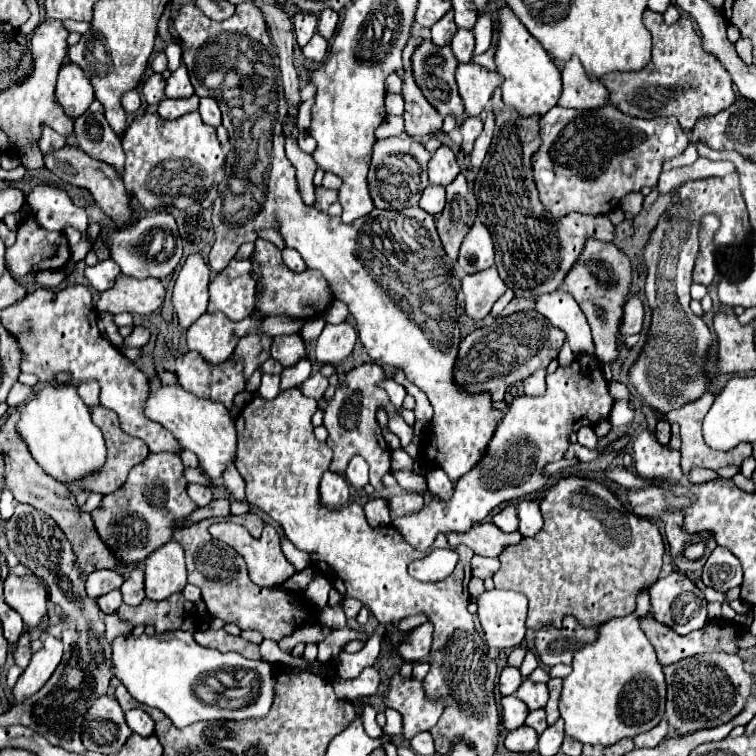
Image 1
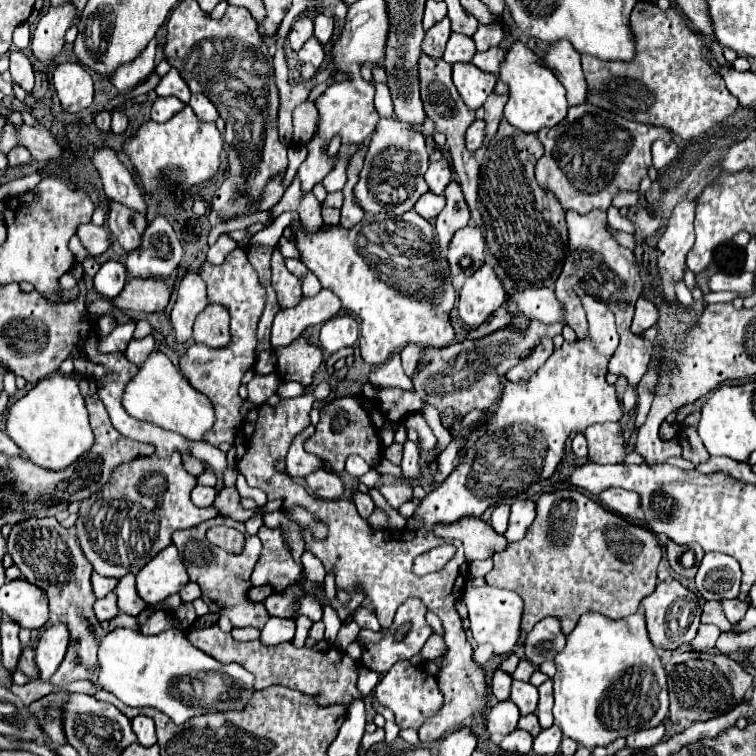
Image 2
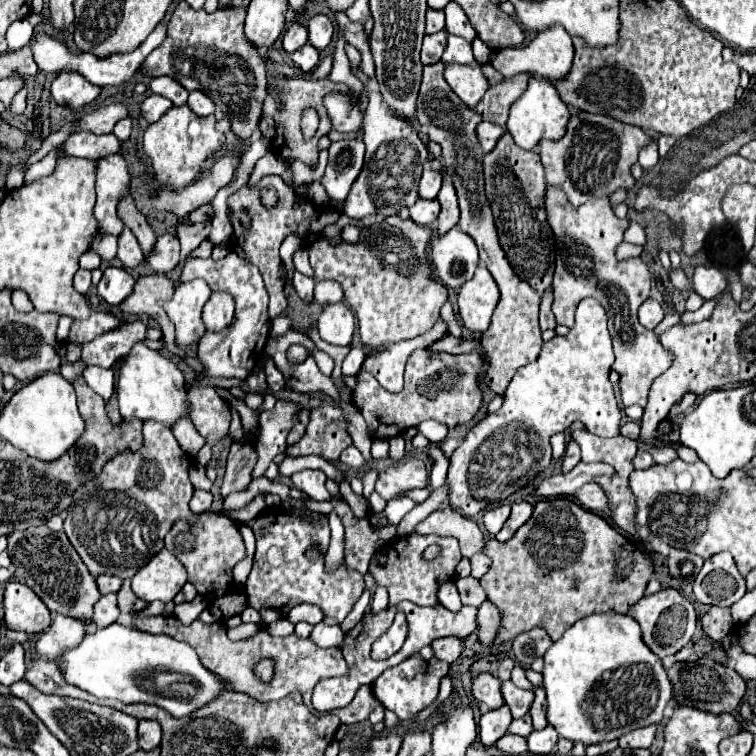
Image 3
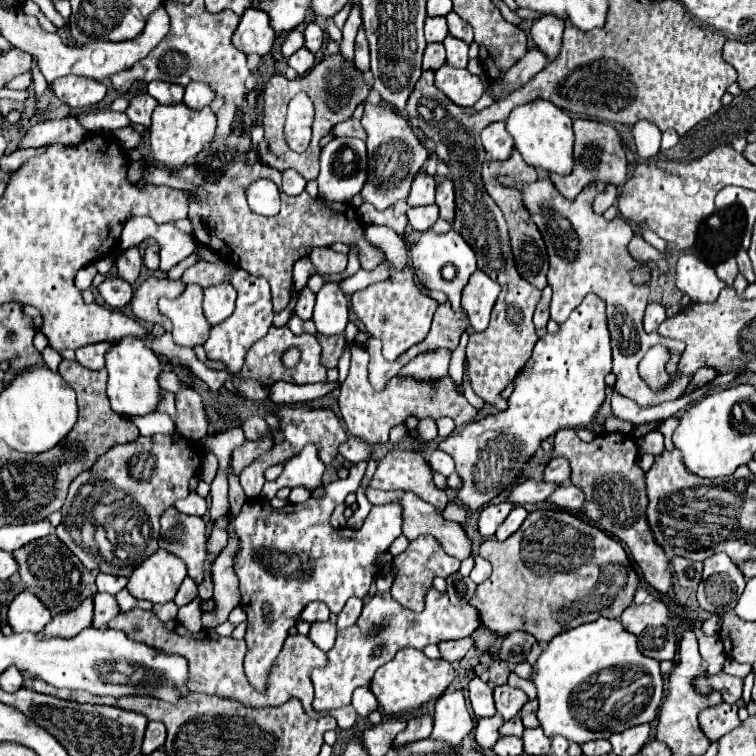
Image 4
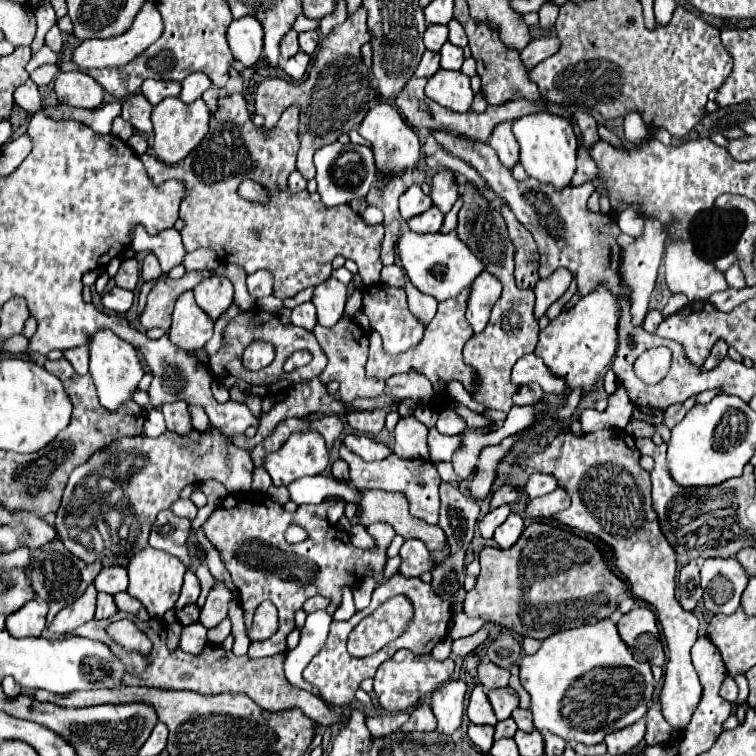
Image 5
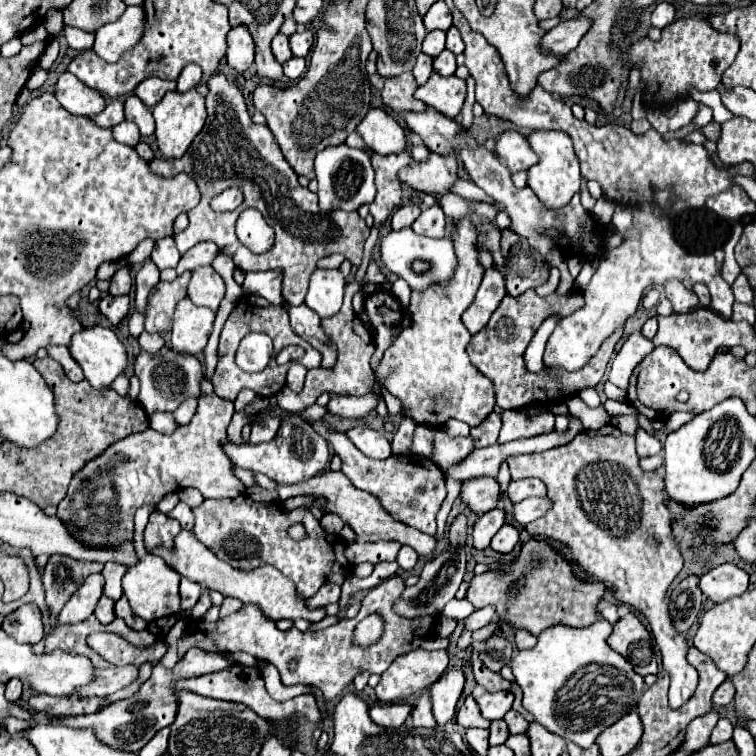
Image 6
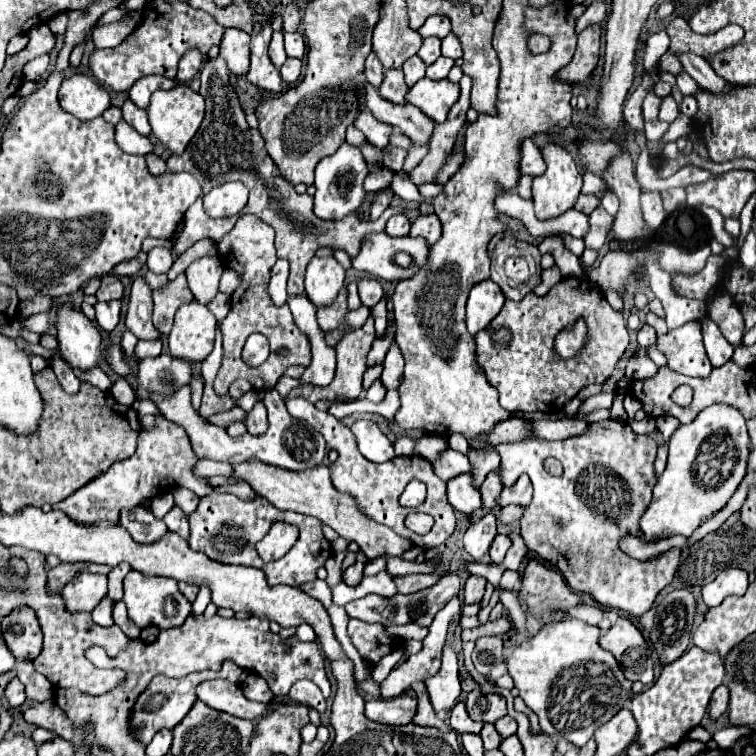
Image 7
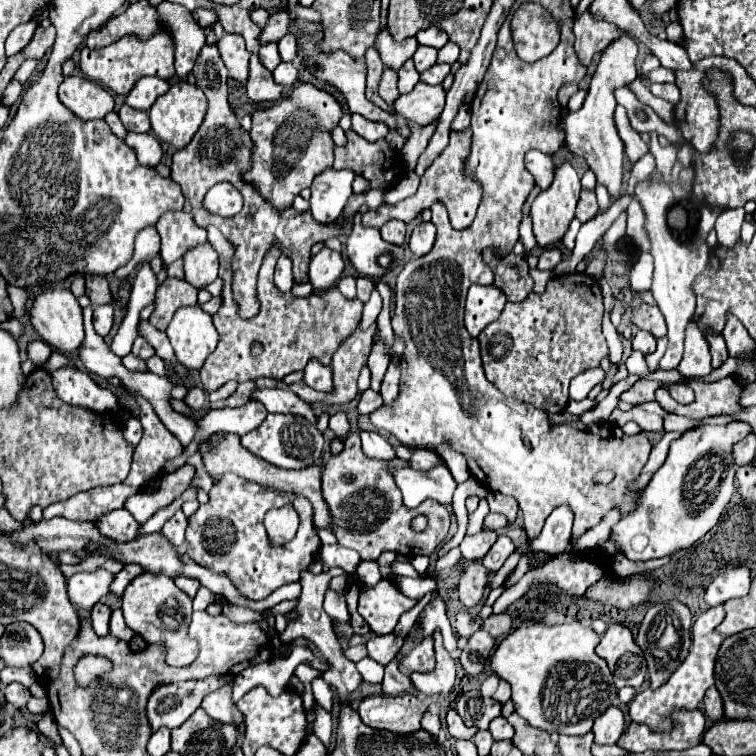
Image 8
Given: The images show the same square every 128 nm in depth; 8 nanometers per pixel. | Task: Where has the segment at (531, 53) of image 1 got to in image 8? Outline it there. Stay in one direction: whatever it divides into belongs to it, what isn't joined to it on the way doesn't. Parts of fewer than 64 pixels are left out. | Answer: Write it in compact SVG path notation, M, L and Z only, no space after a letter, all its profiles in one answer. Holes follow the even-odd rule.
M562 162L560 166L556 166L552 186L550 186L548 190L542 190L542 192L536 196L536 200L532 202L532 210L530 210L538 246L550 248L550 246L554 246L558 240L562 240L564 232L568 230L568 224L570 224L572 218L574 218L574 208L576 208L580 190L582 190L580 176L578 176L576 170L572 168L572 164L570 164L570 162Z

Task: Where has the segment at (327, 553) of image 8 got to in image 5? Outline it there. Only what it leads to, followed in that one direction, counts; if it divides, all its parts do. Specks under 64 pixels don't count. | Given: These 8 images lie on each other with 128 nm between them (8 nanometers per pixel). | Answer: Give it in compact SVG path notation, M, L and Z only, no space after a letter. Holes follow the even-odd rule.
M316 596L316 598L310 598L310 600L304 602L304 612L306 612L306 614L312 614L312 612L316 612L316 610L324 610L328 604L330 604L328 598Z

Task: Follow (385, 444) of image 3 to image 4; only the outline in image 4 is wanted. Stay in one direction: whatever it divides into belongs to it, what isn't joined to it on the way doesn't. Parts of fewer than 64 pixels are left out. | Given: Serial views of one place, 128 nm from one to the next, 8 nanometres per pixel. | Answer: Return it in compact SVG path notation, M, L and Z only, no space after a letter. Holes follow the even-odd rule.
M360 462L356 466L350 468L350 476L346 480L336 480L326 488L326 496L322 500L306 500L302 504L286 504L284 508L272 508L268 500L258 498L252 502L246 502L242 506L242 512L230 520L228 524L228 532L236 532L240 536L240 552L236 556L234 562L234 570L236 576L240 578L240 592L242 592L242 610L248 616L248 630L244 640L248 642L248 652L246 652L246 660L244 660L244 668L246 668L246 676L250 680L250 684L262 692L264 688L268 688L268 668L272 668L272 664L276 662L276 656L282 650L284 638L288 636L288 628L296 624L298 614L302 612L302 608L308 602L324 602L332 614L340 614L346 600L352 596L358 598L366 598L370 592L370 586L376 578L376 558L380 552L388 550L388 546L392 544L394 538L398 538L402 534L402 512L398 508L398 504L386 504L386 506L374 506L370 510L370 514L366 516L362 528L354 530L354 528L332 528L330 526L330 516L332 510L344 502L344 498L348 496L348 492L354 492L356 486L360 484L364 472L366 472L368 462ZM264 604L268 606L268 610L272 612L270 620L264 620Z

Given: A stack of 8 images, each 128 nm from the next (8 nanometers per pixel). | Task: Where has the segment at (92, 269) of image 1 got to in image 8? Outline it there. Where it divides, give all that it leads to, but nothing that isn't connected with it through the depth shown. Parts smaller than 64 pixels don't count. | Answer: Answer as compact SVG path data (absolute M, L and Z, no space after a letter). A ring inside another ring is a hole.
M112 304L96 306L94 308L94 330L100 336L106 336L112 330L112 324L114 324L114 306Z

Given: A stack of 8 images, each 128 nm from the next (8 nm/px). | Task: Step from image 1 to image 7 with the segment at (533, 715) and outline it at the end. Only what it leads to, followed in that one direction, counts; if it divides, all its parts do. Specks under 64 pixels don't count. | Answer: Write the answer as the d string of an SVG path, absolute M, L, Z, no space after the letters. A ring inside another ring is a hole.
M484 724L480 736L482 736L482 740L484 740L484 750L494 750L494 748L498 748L500 742L502 742L502 738L498 736L494 724Z

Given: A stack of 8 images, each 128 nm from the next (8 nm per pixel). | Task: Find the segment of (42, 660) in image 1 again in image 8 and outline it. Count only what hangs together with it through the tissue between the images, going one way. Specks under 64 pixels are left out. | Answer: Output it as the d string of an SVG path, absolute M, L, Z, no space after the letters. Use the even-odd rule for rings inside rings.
M102 568L96 572L78 572L68 578L68 596L80 610L90 610L96 602L100 602L102 596L108 594L108 586L112 580L114 574Z

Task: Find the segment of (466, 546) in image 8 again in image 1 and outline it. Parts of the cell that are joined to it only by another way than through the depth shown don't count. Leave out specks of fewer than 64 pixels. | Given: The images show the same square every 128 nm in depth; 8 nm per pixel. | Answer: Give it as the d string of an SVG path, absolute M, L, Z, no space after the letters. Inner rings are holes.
M510 504L506 508L502 508L498 514L494 514L492 522L504 530L504 532L516 532L518 530L518 516L516 516L516 508Z

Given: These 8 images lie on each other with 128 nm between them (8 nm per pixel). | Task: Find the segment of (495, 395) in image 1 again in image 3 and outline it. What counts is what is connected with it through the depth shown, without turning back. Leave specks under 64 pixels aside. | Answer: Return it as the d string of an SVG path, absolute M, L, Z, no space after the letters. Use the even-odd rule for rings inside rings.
M544 296L542 298L542 304L540 304L540 328L542 330L548 330L548 328L556 328L556 320L554 320L554 314L550 310L550 296ZM422 348L412 352L412 356L408 358L404 374L404 390L398 394L384 390L374 380L372 374L360 370L358 386L354 388L354 404L366 418L370 434L374 438L394 438L422 420L436 420L448 428L454 428L458 424L468 422L480 410L482 406L480 376L484 370L486 358L478 350L452 356L446 352L432 352L432 348Z

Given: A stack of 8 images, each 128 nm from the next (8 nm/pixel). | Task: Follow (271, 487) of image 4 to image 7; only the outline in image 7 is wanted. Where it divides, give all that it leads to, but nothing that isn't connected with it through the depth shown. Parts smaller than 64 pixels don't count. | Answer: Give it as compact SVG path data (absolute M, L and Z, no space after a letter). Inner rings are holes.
M184 386L184 388L176 390L170 400L162 398L162 396L152 396L150 400L160 408L164 418L184 426L184 430L188 432L188 436L192 440L192 448L200 458L210 458L210 460L228 462L228 464L244 464L248 460L260 460L264 464L280 466L280 468L294 470L294 472L316 468L324 462L324 456L326 456L324 438L304 420L296 420L296 418L288 416L288 410L284 408L284 398L276 390L268 390L264 394L264 404L268 408L270 426L268 426L266 434L262 434L262 436L252 436L252 434L244 434L244 436L236 436L236 438L228 436L228 432L224 428L204 422L198 416L198 412L192 408L190 398L192 398L192 390Z

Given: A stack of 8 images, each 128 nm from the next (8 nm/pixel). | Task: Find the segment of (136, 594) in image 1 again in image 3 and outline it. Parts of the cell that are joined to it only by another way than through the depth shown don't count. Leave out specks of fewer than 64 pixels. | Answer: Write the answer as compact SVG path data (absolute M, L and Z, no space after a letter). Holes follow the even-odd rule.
M124 580L122 588L118 592L118 608L120 608L120 612L130 614L130 612L136 612L136 610L144 610L146 606L148 606L146 602L142 602L138 596L134 596L134 592L130 588L130 580Z

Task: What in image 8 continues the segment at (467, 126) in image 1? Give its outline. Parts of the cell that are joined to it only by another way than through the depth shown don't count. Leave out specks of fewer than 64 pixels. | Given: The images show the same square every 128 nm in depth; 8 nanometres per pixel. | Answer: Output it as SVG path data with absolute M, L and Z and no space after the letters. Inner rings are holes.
M530 150L526 154L526 168L534 176L536 184L546 190L552 184L554 178L554 162L550 154L544 154L540 150Z

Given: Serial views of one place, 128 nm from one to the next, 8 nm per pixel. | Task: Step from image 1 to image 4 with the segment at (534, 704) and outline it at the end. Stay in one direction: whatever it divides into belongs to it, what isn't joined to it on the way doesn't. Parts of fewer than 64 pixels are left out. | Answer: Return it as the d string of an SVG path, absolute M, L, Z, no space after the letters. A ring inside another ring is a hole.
M508 684L504 686L496 686L494 688L494 702L496 702L496 710L504 720L512 720L520 708L528 702L528 696L522 690L516 690Z

